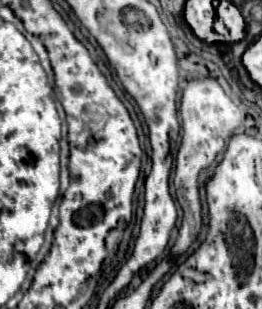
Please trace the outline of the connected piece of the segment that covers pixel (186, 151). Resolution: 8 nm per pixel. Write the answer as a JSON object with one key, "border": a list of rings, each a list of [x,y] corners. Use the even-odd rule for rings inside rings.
{"border":[[[202,79],[202,81],[190,81],[188,87],[184,89],[182,95],[182,145],[178,149],[176,157],[176,173],[174,173],[174,187],[178,193],[178,201],[184,211],[180,235],[176,239],[176,245],[172,247],[172,255],[182,255],[186,249],[196,241],[196,235],[202,229],[202,201],[200,201],[200,187],[198,187],[198,177],[202,171],[206,171],[220,151],[226,149],[228,139],[236,133],[236,129],[244,123],[246,113],[240,105],[236,105],[224,89],[218,85],[216,79]]]}

